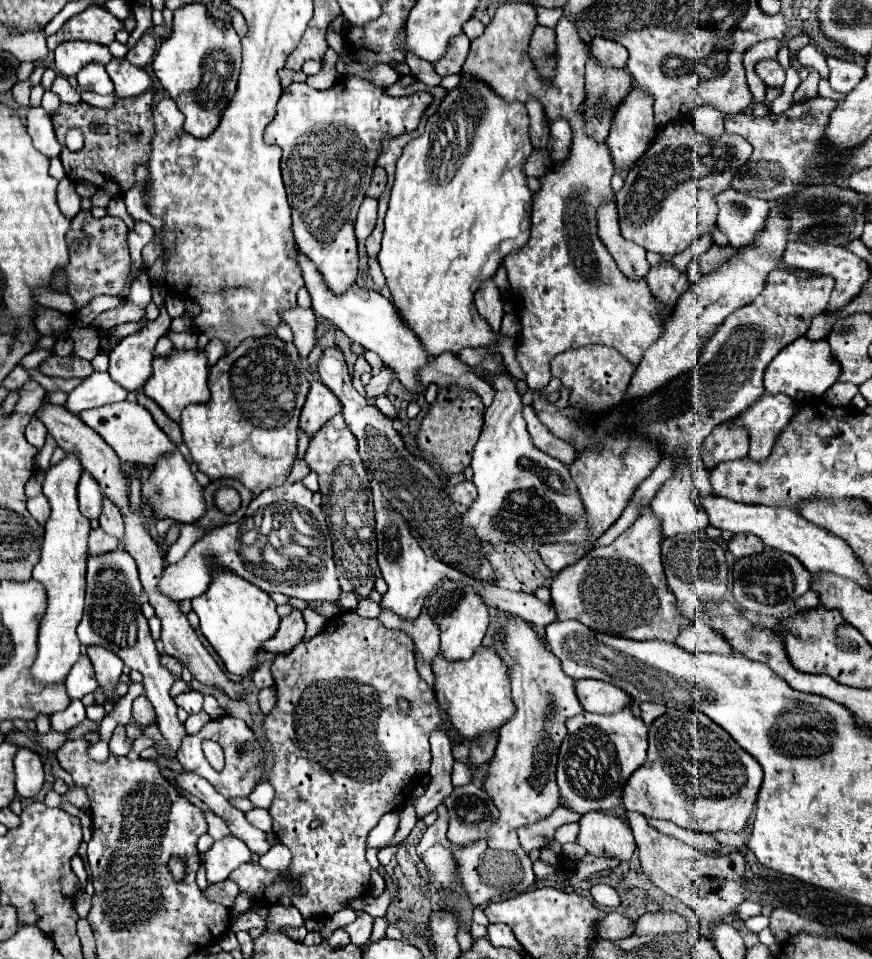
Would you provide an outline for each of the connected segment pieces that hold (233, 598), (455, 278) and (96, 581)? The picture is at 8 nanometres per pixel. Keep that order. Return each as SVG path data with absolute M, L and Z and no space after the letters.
M225 570L213 576L213 582L203 596L193 598L193 612L199 616L203 636L223 660L227 672L241 678L253 676L257 668L257 654L263 650L263 642L275 636L281 622L279 614L275 612L275 602L267 592Z
M461 80L461 90L451 90L435 116L429 118L423 136L411 140L395 172L385 232L379 252L381 270L397 314L419 336L425 354L435 358L443 352L459 354L465 346L483 346L497 341L508 372L525 381L516 361L515 340L491 332L475 310L473 294L485 278L491 278L499 262L529 240L531 192L525 182L523 164L533 146L529 140L529 114L521 102L505 102L489 86L477 80Z
M113 550L101 556L89 556L87 560L87 596L85 596L85 612L83 620L77 628L79 640L85 646L103 646L113 650L129 668L135 668L143 674L145 696L151 700L157 712L157 726L165 740L169 742L169 750L177 754L185 732L183 722L177 718L177 706L169 696L171 684L177 680L171 672L167 672L159 662L159 652L151 638L147 618L141 612L143 588L137 576L137 564L125 550Z

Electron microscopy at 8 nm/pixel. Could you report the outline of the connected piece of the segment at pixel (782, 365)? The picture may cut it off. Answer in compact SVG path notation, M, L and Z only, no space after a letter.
M805 336L801 340L795 340L793 344L785 346L785 352L781 356L773 358L773 364L765 370L765 390L767 394L785 394L795 400L807 400L807 398L821 398L827 388L831 388L841 374L839 362L835 362L831 346L827 340L811 342Z

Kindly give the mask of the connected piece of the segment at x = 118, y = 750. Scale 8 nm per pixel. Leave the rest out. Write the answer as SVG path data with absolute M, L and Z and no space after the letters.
M118 725L109 741L109 751L116 756L127 756L131 751L133 740L126 737L125 727Z

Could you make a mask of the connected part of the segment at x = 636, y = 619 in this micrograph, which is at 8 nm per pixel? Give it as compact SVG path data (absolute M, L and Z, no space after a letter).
M641 506L639 518L635 520L633 526L629 526L613 544L605 548L591 548L579 562L563 568L559 574L553 576L551 582L551 602L553 608L557 610L559 620L579 620L585 626L605 632L605 634L615 634L615 636L625 636L631 640L667 640L675 642L679 630L683 626L689 626L691 622L679 614L675 606L675 596L667 588L663 566L661 566L661 524L657 524L657 516L649 512L651 506Z

